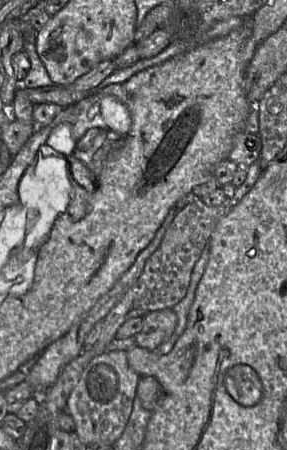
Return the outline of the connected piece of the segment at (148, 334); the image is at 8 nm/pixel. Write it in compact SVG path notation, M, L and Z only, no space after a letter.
M171 309L151 311L143 317L142 328L134 336L137 346L155 350L172 335L177 324L177 314Z

